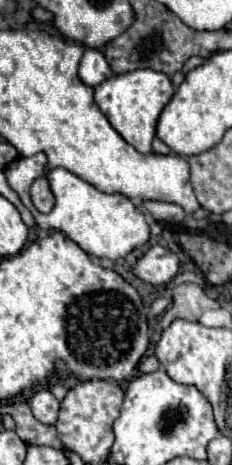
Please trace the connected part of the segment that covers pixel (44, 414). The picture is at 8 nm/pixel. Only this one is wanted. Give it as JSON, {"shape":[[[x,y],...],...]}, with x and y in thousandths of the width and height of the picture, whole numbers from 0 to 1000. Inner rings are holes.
{"shape":[[[172,837],[129,854],[129,880],[147,897],[198,914],[233,914],[250,901],[250,875],[259,867],[207,837]]]}

